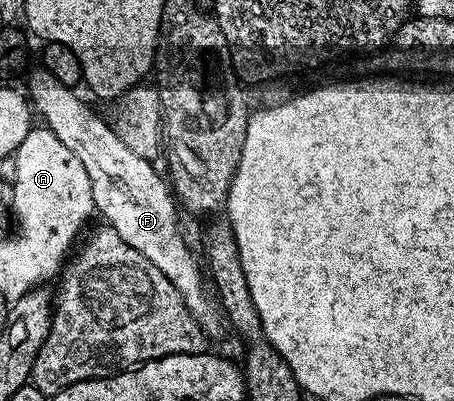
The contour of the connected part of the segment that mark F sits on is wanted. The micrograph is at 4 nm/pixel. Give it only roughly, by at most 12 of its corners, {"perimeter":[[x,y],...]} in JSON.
{"perimeter":[[45,69],[29,101],[89,173],[96,212],[173,281],[208,336],[221,315],[152,160]]}

